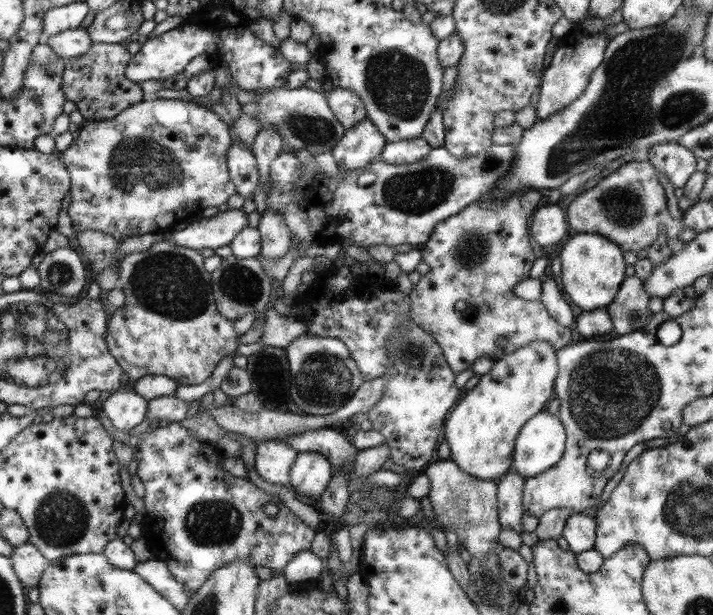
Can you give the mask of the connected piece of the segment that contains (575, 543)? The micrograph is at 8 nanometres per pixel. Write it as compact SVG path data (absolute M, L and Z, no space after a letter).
M573 513L563 528L563 536L569 544L569 550L582 553L592 550L597 535L597 522L585 514Z

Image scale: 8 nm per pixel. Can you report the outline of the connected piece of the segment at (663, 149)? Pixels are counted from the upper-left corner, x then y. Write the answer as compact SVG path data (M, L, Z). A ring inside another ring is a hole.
M678 141L662 142L648 151L648 162L666 174L675 188L682 188L697 170L697 157Z

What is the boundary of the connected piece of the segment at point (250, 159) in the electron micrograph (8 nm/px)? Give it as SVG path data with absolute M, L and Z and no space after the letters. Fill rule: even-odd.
M234 145L228 152L229 175L237 185L237 193L246 198L254 192L259 183L256 158L250 149Z

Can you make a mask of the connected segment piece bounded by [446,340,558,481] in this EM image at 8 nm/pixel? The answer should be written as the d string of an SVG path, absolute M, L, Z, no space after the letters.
M535 340L508 355L502 361L494 361L488 374L481 376L479 383L458 403L446 422L446 442L451 452L451 459L462 472L480 480L493 481L505 475L513 466L513 452L517 438L534 415L545 411L554 393L554 380L558 376L558 356L545 340Z

